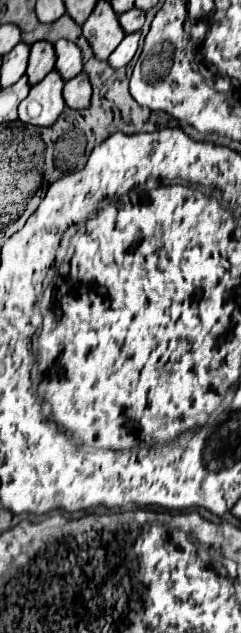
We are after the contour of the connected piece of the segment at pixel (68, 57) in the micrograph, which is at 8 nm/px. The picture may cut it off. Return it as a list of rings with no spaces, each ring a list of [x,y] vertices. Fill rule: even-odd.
[[[60,39],[54,43],[56,49],[56,71],[62,75],[62,79],[72,79],[78,73],[82,73],[82,51],[74,41]]]

